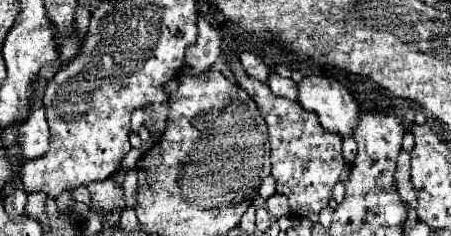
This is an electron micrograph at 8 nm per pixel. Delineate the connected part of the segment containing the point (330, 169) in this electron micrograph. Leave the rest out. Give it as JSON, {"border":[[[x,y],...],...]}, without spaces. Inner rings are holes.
{"border":[[[231,59],[229,67],[239,81],[239,85],[249,93],[249,97],[257,103],[261,117],[267,123],[269,141],[271,141],[271,175],[277,181],[277,193],[285,195],[289,199],[291,215],[297,219],[319,219],[319,211],[329,205],[333,185],[339,181],[345,161],[341,153],[343,137],[325,131],[317,119],[315,113],[303,111],[297,101],[289,101],[283,97],[275,97],[271,89],[265,83],[259,83],[255,79],[249,79],[243,73],[243,67],[239,61]]]}

